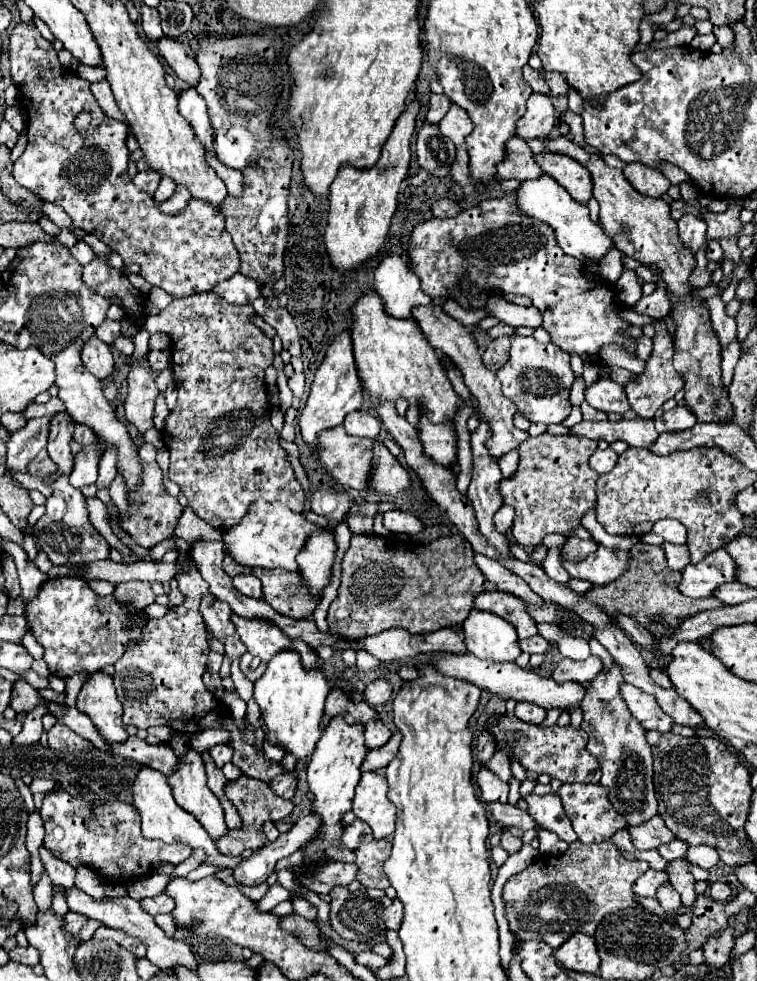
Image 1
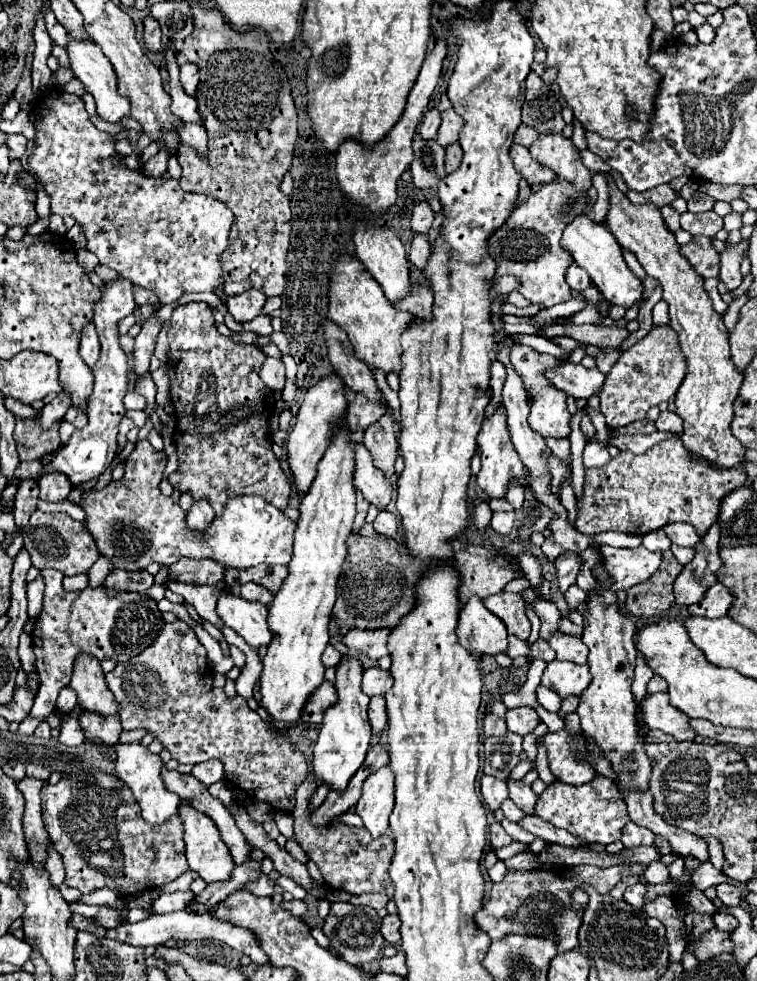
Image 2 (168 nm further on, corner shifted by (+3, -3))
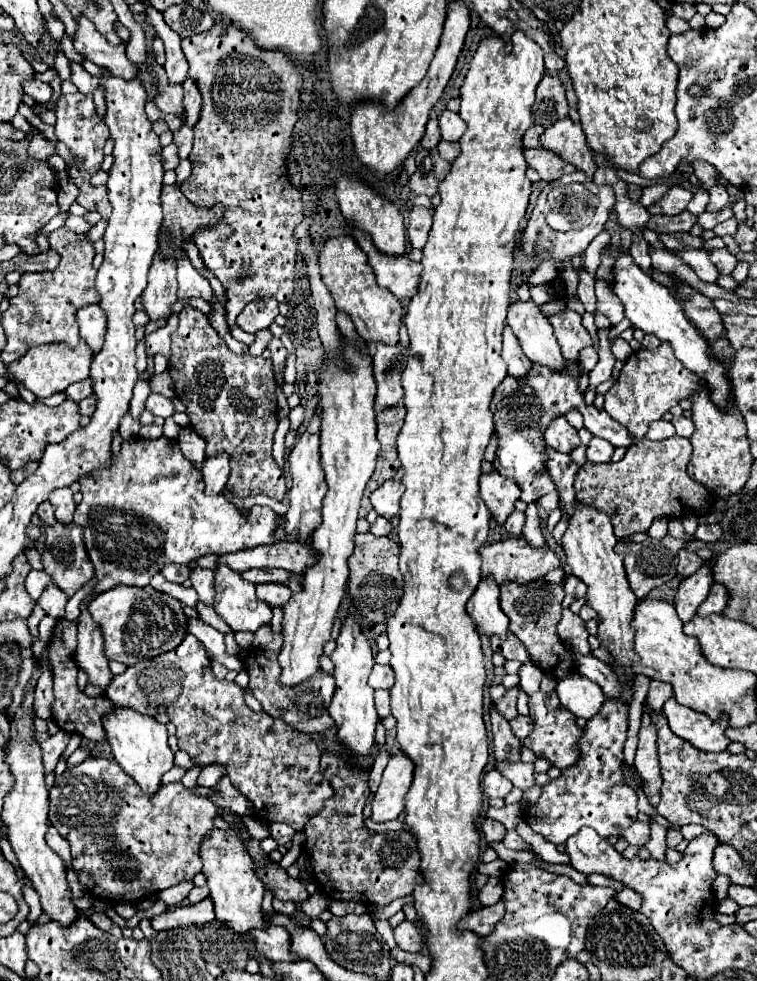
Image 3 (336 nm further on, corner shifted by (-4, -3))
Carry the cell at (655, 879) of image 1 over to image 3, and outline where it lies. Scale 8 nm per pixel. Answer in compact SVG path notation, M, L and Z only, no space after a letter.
M624 888L622 892L618 892L618 894L616 894L616 900L618 900L620 904L632 908L632 910L640 910L640 906L642 906L640 894L636 894L636 890L628 890L628 888Z

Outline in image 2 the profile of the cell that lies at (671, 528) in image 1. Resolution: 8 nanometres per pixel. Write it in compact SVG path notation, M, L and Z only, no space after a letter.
M673 522L673 524L665 526L663 530L665 530L665 534L671 538L673 544L679 544L679 546L693 546L693 542L699 542L699 534L697 534L695 528L689 526L689 524Z

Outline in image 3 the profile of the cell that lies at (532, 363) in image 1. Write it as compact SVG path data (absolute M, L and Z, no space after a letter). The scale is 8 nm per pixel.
M558 416L556 420L552 420L548 424L548 430L544 430L544 442L548 442L548 446L568 454L570 450L574 450L580 444L578 432L574 426L568 424L568 420L564 416Z

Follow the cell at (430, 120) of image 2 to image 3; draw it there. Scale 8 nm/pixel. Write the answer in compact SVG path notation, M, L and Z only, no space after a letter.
M432 116L426 124L426 134L420 140L422 148L436 148L440 142L440 128L438 128L438 116Z

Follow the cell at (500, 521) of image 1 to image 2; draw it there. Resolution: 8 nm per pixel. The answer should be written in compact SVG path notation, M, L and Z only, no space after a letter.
M495 512L491 518L491 526L499 534L509 534L515 524L515 512Z

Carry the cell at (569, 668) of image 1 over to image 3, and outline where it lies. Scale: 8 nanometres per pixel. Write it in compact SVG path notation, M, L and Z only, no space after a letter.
M572 672L566 678L558 680L556 694L560 698L560 704L578 718L592 718L600 712L600 706L606 700L600 686L578 672Z

